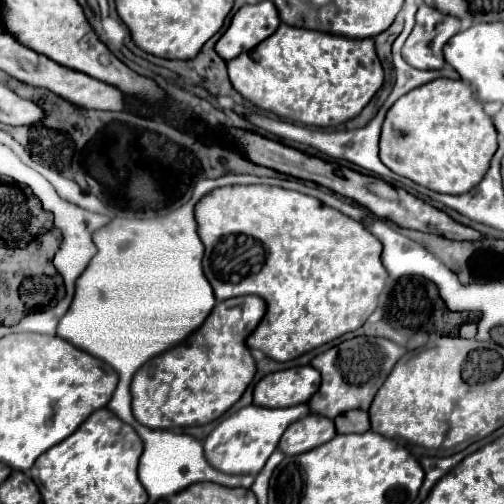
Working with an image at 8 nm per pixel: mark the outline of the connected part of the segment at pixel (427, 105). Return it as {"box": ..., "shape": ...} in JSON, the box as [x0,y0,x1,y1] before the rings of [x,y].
{"box":[379,79,497,195],"shape":[[[433,79],[399,97],[387,111],[379,141],[381,161],[397,175],[437,193],[459,195],[473,189],[497,151],[497,129],[467,83]]]}

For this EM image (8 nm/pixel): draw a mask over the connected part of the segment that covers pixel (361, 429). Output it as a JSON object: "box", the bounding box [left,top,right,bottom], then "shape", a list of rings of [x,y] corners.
{"box":[335,411,369,433],"shape":[[[347,411],[335,419],[337,433],[365,433],[369,431],[369,415],[365,411]]]}

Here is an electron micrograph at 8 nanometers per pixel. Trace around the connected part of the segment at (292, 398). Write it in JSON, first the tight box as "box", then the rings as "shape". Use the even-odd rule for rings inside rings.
{"box":[253,367,319,407],"shape":[[[291,367],[265,375],[253,389],[253,403],[261,407],[291,407],[307,403],[319,389],[319,373],[305,367]]]}

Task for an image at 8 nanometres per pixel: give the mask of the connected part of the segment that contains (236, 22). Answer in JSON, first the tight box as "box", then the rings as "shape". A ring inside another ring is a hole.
{"box":[215,1,279,61],"shape":[[[273,1],[243,5],[231,19],[227,31],[215,43],[215,51],[225,61],[231,61],[243,51],[253,49],[279,27],[279,13]]]}

